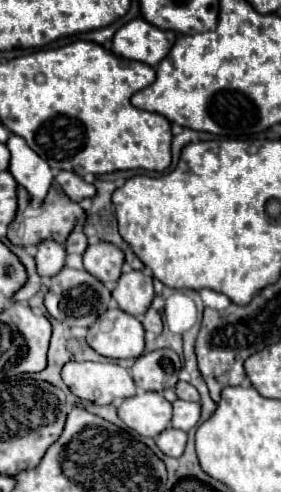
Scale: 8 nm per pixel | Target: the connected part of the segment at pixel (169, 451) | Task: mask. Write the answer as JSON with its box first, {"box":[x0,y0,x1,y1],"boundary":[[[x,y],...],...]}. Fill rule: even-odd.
{"box":[155,428,187,456],"boundary":[[[167,428],[155,438],[157,448],[165,456],[181,456],[185,450],[185,442],[187,442],[187,434],[183,430],[175,430],[175,428]]]}

